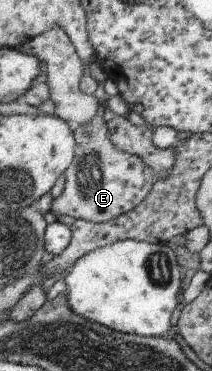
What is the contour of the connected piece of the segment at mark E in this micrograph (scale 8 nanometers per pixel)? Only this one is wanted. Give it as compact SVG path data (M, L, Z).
M97 116L85 126L76 126L76 159L65 172L65 187L62 194L50 206L50 212L104 223L122 214L131 212L152 191L157 175L141 160L140 156L128 153L113 144L108 132L108 122Z

